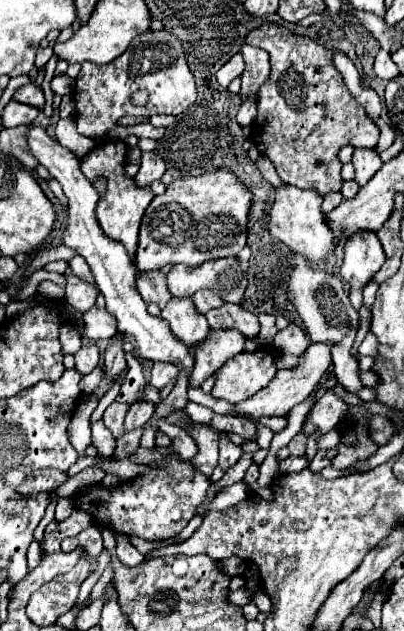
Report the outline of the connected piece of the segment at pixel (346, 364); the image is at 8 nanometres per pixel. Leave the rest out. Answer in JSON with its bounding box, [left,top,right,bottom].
[288,255,362,393]

